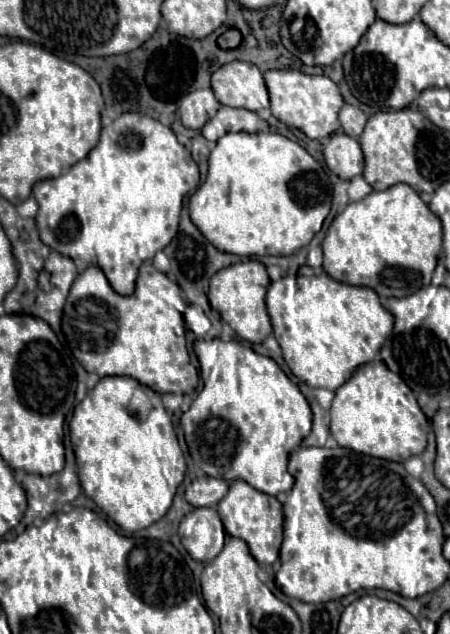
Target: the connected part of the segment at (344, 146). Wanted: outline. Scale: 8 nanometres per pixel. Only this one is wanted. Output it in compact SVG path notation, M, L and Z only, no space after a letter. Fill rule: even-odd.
M337 132L329 138L325 150L325 162L331 172L335 172L341 180L351 180L363 174L363 154L359 140Z

